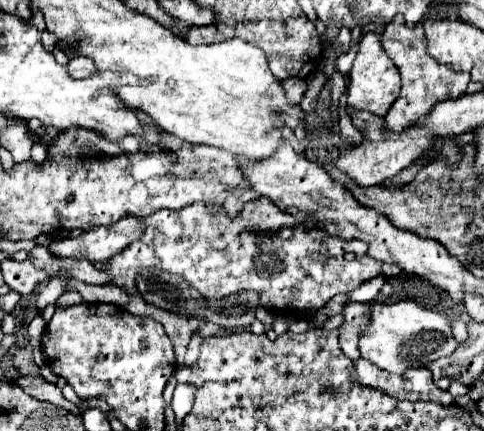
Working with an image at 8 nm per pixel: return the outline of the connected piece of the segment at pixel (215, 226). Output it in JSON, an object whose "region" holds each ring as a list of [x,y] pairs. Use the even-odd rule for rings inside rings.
{"region":[[[255,199],[245,205],[243,213],[237,219],[229,219],[221,209],[217,215],[207,215],[207,207],[203,203],[193,203],[179,211],[161,209],[149,217],[141,219],[147,229],[143,229],[143,237],[133,241],[107,261],[107,273],[111,273],[115,285],[123,287],[129,293],[137,293],[135,275],[143,269],[163,269],[169,273],[179,273],[185,281],[201,291],[207,299],[221,299],[241,289],[261,291],[261,307],[271,307],[279,311],[297,311],[297,313],[313,313],[321,309],[331,297],[337,293],[353,291],[361,283],[381,273],[383,263],[367,257],[367,245],[363,241],[341,241],[337,237],[327,235],[323,229],[313,227],[309,221],[301,225],[293,215],[283,213],[269,199]],[[345,253],[355,253],[353,261],[345,259]]]}

